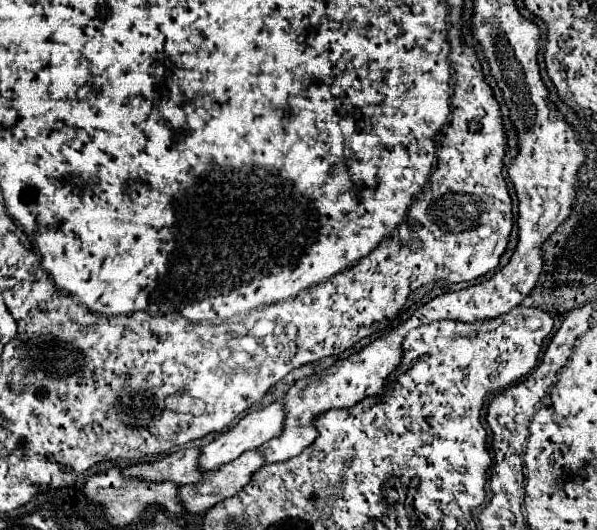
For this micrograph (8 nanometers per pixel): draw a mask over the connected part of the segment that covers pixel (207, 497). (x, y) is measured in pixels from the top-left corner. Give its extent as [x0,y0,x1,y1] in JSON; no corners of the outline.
[179,450,265,514]

